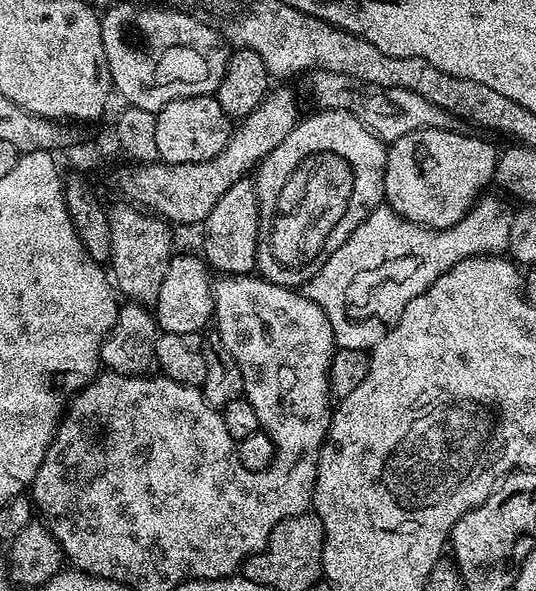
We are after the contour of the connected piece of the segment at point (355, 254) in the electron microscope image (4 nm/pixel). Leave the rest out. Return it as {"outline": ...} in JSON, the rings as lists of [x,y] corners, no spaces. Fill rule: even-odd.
{"outline":[[[477,198],[468,211],[459,221],[449,227],[421,227],[412,223],[392,210],[387,205],[375,207],[366,217],[362,227],[356,234],[349,237],[348,242],[342,244],[339,251],[332,254],[326,265],[316,275],[315,280],[309,282],[306,294],[309,299],[316,300],[319,307],[324,308],[328,319],[332,322],[332,337],[338,341],[340,347],[359,347],[371,349],[375,347],[376,340],[383,337],[386,325],[391,324],[402,312],[404,307],[410,305],[420,291],[425,291],[428,285],[436,280],[438,275],[446,273],[461,259],[470,259],[477,255],[507,252],[510,241],[510,221],[513,212],[503,198],[484,199]]]}

